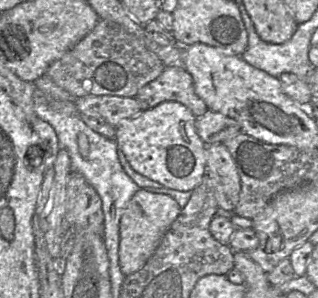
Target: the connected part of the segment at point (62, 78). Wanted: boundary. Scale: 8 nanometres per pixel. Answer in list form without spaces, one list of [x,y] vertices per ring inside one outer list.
[[[99,19],[92,31],[48,67],[45,75],[74,99],[102,95],[135,97],[140,88],[162,73],[164,67],[141,39],[115,22]]]

